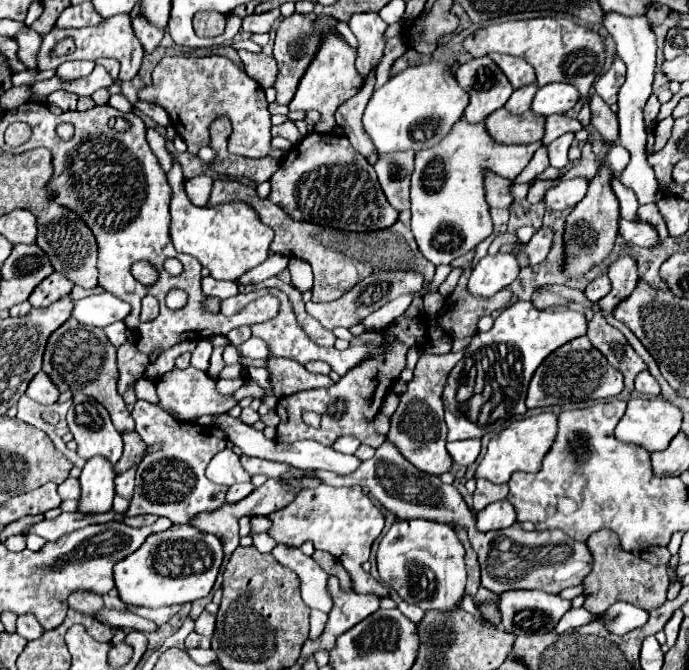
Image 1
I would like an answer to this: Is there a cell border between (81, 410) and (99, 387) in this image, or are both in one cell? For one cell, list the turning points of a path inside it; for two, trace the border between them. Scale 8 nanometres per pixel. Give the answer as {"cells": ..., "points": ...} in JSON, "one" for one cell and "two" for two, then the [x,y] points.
{"cells":"two","points":[[72,395],[78,394],[78,391],[81,391],[84,395],[98,400],[99,404],[102,404],[107,409],[107,412],[109,412],[117,430]]}

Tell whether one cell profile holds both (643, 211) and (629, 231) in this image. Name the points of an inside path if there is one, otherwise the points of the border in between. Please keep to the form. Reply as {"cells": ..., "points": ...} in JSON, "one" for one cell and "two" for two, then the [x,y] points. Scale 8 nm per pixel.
{"cells":"two","points":[[640,220],[642,220],[642,222],[646,222],[652,225],[652,227],[656,229],[656,231],[658,232],[659,240]]}

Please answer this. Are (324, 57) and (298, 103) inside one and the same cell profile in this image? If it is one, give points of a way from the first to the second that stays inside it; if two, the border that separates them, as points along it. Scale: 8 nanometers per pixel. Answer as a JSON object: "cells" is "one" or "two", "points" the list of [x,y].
{"cells":"one","points":[[315,81]]}

